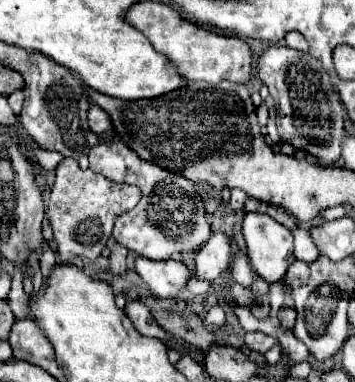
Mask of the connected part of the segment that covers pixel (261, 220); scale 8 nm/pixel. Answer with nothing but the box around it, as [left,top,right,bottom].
[242,213,294,283]

